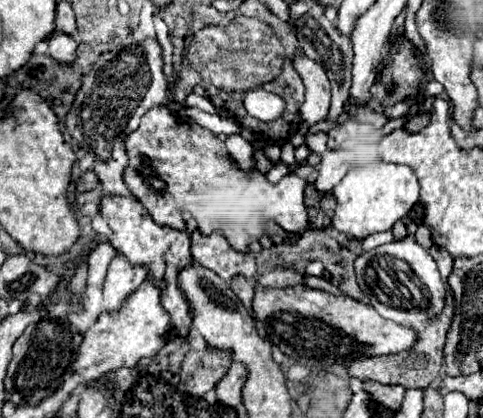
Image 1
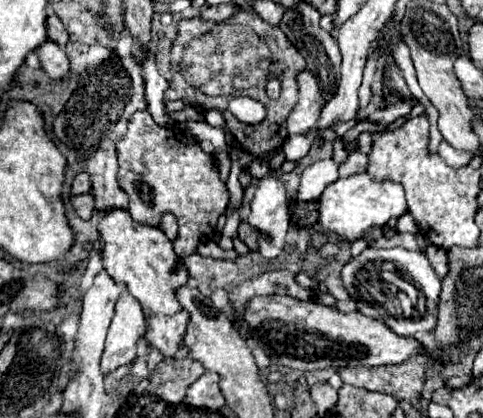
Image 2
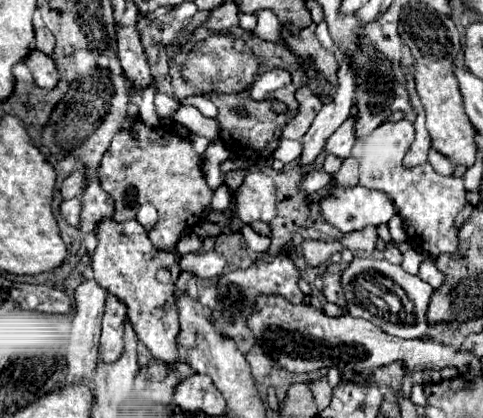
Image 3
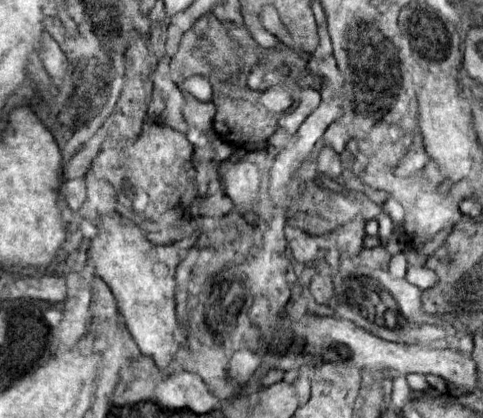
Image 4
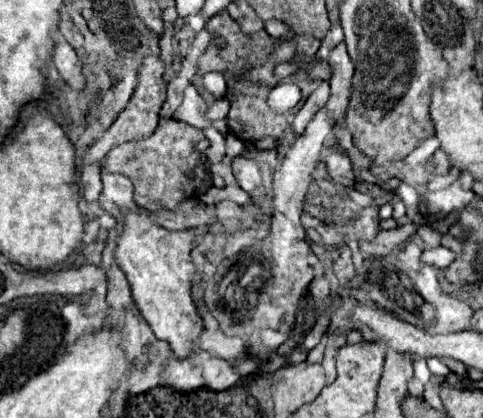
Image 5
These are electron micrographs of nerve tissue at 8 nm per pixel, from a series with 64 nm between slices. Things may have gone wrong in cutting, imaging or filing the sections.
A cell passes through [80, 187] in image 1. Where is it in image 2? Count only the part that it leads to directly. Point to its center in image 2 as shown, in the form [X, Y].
[81, 184]

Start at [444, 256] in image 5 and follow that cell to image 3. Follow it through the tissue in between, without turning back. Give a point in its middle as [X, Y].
[428, 272]

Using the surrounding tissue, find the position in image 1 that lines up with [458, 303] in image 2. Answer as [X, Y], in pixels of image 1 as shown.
[467, 302]

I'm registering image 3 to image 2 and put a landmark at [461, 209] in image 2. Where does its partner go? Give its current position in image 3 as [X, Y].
[450, 219]

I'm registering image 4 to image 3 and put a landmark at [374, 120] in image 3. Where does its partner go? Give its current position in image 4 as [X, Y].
[372, 118]

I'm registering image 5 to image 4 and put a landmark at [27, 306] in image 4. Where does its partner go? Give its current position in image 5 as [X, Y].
[44, 301]

